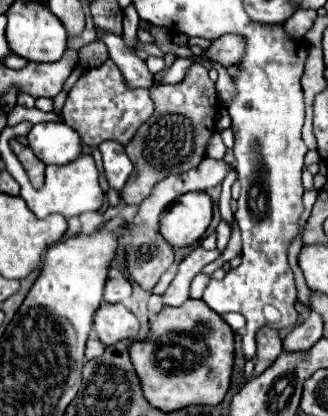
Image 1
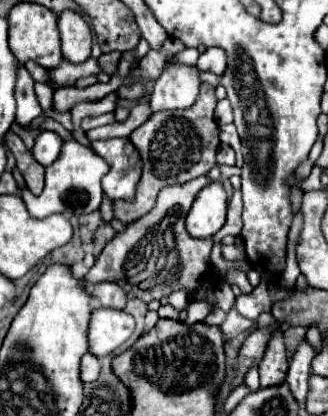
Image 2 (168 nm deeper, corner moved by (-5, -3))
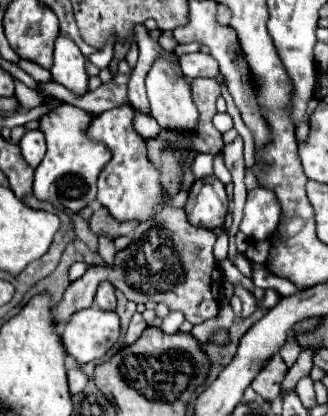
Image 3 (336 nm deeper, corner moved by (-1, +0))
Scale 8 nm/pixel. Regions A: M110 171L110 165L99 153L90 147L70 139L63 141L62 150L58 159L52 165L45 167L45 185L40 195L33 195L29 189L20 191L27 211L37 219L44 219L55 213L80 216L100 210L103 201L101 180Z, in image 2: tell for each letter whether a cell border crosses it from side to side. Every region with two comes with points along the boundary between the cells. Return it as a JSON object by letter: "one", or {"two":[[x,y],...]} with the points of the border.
{"A":"one"}

